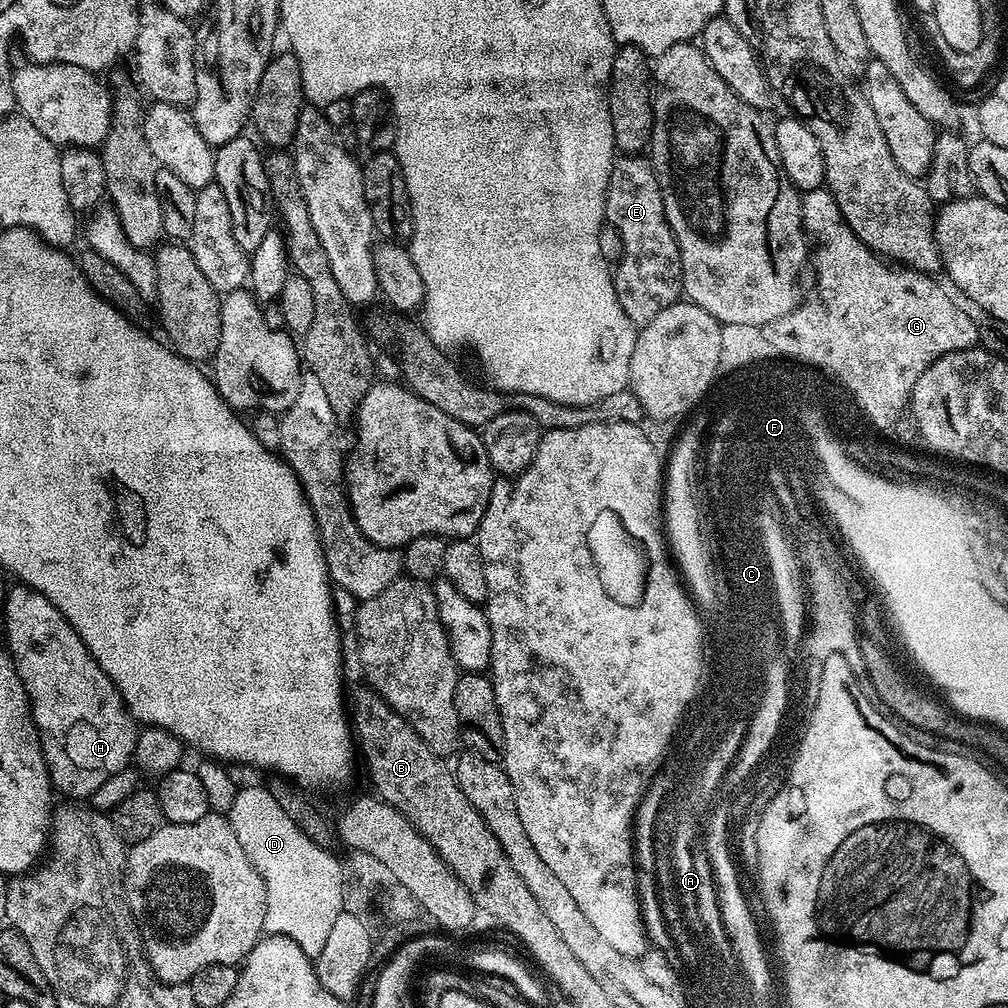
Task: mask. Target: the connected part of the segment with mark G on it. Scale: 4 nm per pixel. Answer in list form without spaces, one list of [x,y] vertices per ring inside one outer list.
[[[821,186],[815,188],[813,192],[803,193],[800,198],[800,209],[802,210],[804,230],[815,241],[814,251],[810,256],[810,264],[811,267],[816,267],[814,269],[814,275],[820,279],[820,292],[824,292],[824,304],[828,304],[828,316],[832,316],[832,336],[824,336],[823,362],[832,364],[832,368],[836,368],[836,378],[842,378],[847,380],[848,384],[851,384],[851,387],[855,389],[853,396],[860,396],[860,400],[864,400],[864,407],[868,408],[868,415],[872,416],[873,420],[876,420],[877,423],[882,422],[884,424],[895,425],[902,417],[906,402],[912,399],[912,391],[918,382],[918,378],[922,378],[922,374],[928,368],[926,362],[934,363],[938,359],[938,354],[942,354],[942,346],[946,346],[951,352],[956,352],[956,346],[970,348],[970,342],[978,342],[974,339],[974,332],[978,332],[978,330],[972,330],[970,328],[970,322],[974,318],[966,318],[966,314],[960,318],[960,314],[956,314],[956,312],[963,310],[965,305],[957,301],[952,301],[953,293],[947,287],[944,289],[936,281],[936,278],[933,278],[929,273],[915,272],[913,268],[905,268],[903,266],[891,266],[881,259],[881,257],[877,256],[876,253],[871,252],[856,237],[854,230],[850,230],[850,226],[844,221],[842,214],[838,210],[838,202],[833,198],[832,193],[828,191],[827,187]]]

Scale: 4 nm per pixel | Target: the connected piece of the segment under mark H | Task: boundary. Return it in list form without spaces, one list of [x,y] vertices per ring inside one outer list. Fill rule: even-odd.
[[[17,583],[15,587],[9,590],[8,597],[4,600],[4,636],[8,639],[6,641],[8,655],[12,657],[14,666],[22,678],[22,686],[28,695],[28,704],[32,708],[32,721],[36,724],[36,729],[40,735],[40,745],[44,751],[44,761],[48,767],[48,777],[52,780],[53,789],[57,793],[65,792],[68,795],[65,797],[91,798],[94,790],[98,790],[98,786],[102,786],[102,782],[106,782],[106,778],[110,778],[110,774],[118,774],[118,770],[129,767],[133,763],[136,755],[136,738],[138,735],[137,721],[133,720],[131,712],[124,704],[122,694],[116,689],[112,679],[105,674],[102,666],[98,666],[98,662],[90,654],[90,650],[86,650],[82,638],[78,638],[74,626],[70,626],[70,622],[66,622],[63,614],[42,594],[38,594],[26,584]]]

